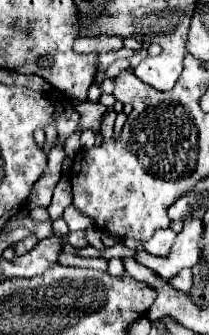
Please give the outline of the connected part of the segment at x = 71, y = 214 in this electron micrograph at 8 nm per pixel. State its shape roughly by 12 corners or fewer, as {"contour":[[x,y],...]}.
{"contour":[[74,205],[64,209],[64,221],[70,231],[86,229],[92,219],[84,219]]}

